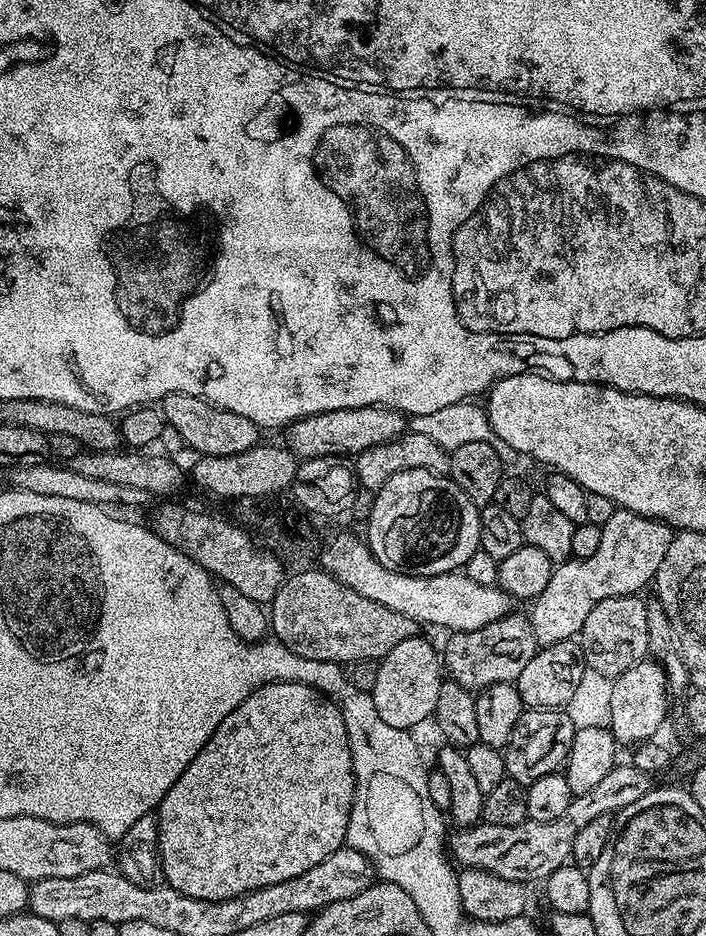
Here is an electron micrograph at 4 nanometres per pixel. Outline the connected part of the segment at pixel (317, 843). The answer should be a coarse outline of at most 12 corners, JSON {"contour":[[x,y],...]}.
{"contour":[[254,689],[158,809],[167,887],[229,900],[345,847],[346,722]]}

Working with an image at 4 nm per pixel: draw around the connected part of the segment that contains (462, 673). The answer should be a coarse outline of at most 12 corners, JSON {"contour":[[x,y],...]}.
{"contour":[[527,615],[454,632],[442,648],[463,688],[510,684],[538,645]]}

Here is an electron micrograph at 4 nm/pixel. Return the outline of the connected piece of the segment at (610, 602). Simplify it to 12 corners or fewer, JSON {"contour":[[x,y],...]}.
{"contour":[[615,596],[590,610],[584,663],[615,678],[649,655],[648,604]]}

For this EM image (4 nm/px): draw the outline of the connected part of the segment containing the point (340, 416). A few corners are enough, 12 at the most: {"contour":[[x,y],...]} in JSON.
{"contour":[[395,408],[330,410],[287,425],[300,460],[355,458],[397,440]]}

